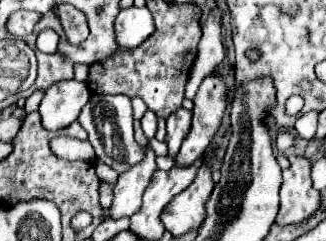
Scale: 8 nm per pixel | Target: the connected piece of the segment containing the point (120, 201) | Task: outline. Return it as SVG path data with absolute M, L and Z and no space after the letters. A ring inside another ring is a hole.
M145 146L145 158L131 166L125 174L121 174L115 184L115 200L109 208L113 218L133 216L139 210L141 194L147 188L155 170L155 152L151 150L151 146Z

